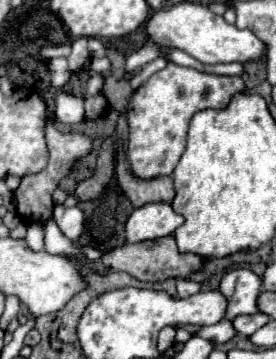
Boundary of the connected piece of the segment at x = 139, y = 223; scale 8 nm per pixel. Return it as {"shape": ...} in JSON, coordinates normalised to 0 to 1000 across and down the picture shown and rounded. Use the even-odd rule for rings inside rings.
{"shape":[[[609,563],[522,568],[493,579],[457,618],[457,674],[514,674],[616,657],[659,618],[667,607],[638,596]]]}

